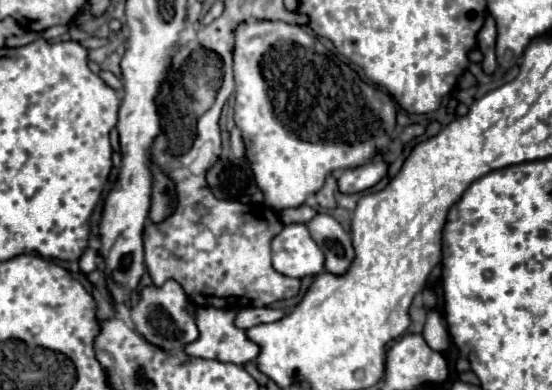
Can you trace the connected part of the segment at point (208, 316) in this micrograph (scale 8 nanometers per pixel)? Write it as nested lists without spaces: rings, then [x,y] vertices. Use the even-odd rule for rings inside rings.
[[[198,308],[196,310],[196,326],[200,330],[200,338],[196,342],[190,342],[184,352],[190,358],[204,358],[204,360],[216,360],[216,362],[232,362],[232,364],[244,364],[252,362],[260,348],[246,338],[244,330],[238,330],[234,326],[234,310],[218,310],[218,308]]]

